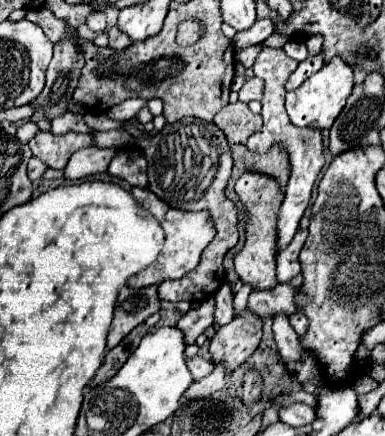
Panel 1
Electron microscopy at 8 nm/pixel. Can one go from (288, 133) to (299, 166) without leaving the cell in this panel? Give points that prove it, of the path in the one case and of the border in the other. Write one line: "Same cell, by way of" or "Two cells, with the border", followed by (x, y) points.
Same cell, by way of (299, 150)

